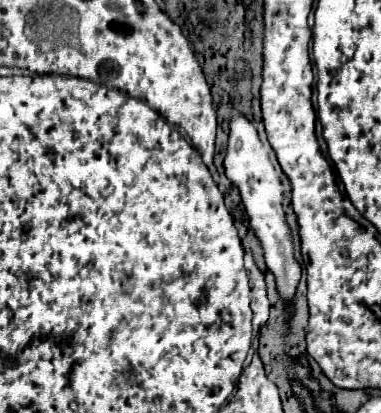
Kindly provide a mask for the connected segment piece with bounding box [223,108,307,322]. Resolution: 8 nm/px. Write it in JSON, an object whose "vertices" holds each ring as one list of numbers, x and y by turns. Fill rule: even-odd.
{"vertices":[[237,108,233,110,233,116,229,120,229,144,227,144,223,168,225,168,225,176,241,194,241,202,249,214,251,228,263,246,265,264,269,272,275,276,277,294,285,302,285,322,289,322,295,312,293,300,299,294,303,294,307,300,306,277,302,277,301,280,303,266,295,260,293,242,291,242,291,239,300,239,297,216,291,207,291,184,282,171,273,149,268,152,263,147,257,136,257,128]]}

